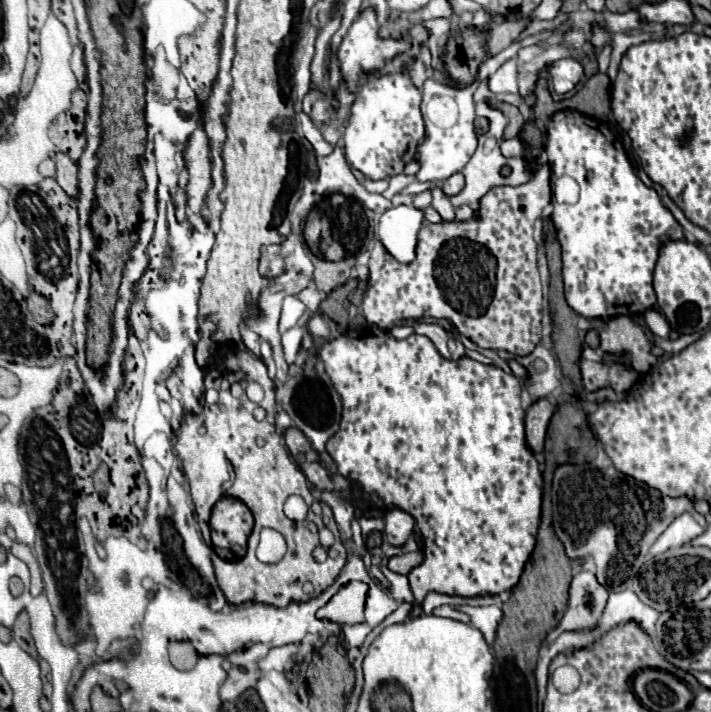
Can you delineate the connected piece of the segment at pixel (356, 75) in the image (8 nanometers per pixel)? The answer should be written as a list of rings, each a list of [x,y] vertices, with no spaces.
[[[364,10],[354,24],[350,26],[346,38],[342,40],[340,48],[338,48],[338,60],[342,66],[342,76],[346,78],[346,86],[348,90],[356,92],[358,90],[358,82],[364,76],[364,70],[374,72],[380,70],[384,66],[386,60],[392,60],[398,52],[406,50],[410,44],[400,44],[400,40],[380,40],[378,38],[378,22],[376,22],[376,14],[372,10]]]

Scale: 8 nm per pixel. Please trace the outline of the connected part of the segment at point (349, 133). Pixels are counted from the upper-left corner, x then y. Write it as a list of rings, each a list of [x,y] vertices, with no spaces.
[[[402,70],[366,80],[350,106],[342,134],[344,158],[350,168],[358,170],[366,180],[386,180],[402,174],[404,166],[416,158],[418,146],[426,138],[420,100],[420,88],[416,88]]]

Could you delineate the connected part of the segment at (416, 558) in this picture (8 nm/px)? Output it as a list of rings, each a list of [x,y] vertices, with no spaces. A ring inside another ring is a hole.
[[[406,552],[406,554],[400,554],[400,556],[394,556],[388,560],[388,568],[392,572],[398,572],[398,574],[408,574],[412,568],[420,566],[422,564],[422,552]]]

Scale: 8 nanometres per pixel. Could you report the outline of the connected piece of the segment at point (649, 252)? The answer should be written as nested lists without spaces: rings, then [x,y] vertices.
[[[574,110],[556,112],[546,126],[544,150],[548,154],[550,172],[572,176],[580,186],[580,200],[574,206],[558,204],[556,200],[552,202],[552,222],[556,226],[558,242],[562,246],[562,276],[570,308],[584,318],[644,314],[646,310],[656,306],[652,274],[658,262],[660,246],[664,246],[670,240],[686,240],[684,228],[660,202],[656,190],[648,188],[638,178],[626,156],[622,140],[606,122],[598,122],[596,118]]]

